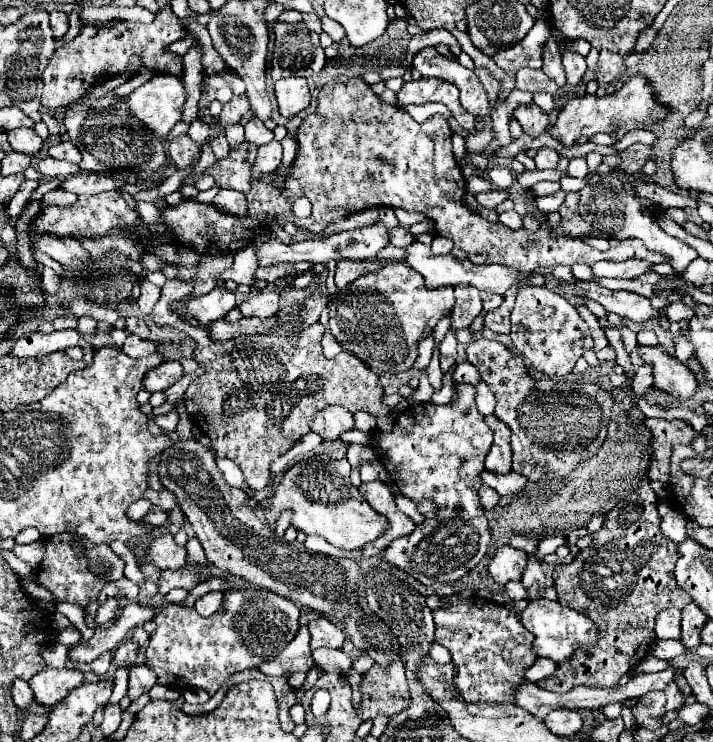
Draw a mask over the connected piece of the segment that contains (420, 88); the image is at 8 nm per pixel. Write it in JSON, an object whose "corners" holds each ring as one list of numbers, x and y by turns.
{"corners":[[441,79,409,81,397,93,397,105,399,107,405,107,409,103,421,105,421,103,431,103,431,101,447,105,451,115,457,119,457,123,463,129,471,131,475,127,475,117,471,117,471,113,467,113,459,103,459,89,447,81,441,81]]}

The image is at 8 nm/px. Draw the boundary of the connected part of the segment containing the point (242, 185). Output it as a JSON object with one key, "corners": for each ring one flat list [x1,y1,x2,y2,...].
{"corners":[[243,143,241,149,231,151,227,159,217,161,211,169,207,169,207,173,215,177,215,183,221,189,249,193,251,167,255,163,255,155,257,155,257,147,253,143]]}

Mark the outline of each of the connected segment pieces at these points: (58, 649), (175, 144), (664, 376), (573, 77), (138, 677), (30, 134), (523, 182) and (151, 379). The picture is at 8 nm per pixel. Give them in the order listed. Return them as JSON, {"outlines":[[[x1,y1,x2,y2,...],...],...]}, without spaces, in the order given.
{"outlines":[[[53,643,51,647,47,647,47,651,43,651,43,661,47,661,49,667,63,669,65,667,65,661,67,661,67,651,69,651,67,645]],[[187,133,175,137,169,145,169,157,177,169,189,167,191,161,199,155,201,155,201,147]],[[661,345,657,347,639,347,639,353,645,361,653,363,653,375,655,375,655,387,669,393,675,399,691,399,697,389,697,379,693,373,679,363,677,359,671,359]],[[565,49,563,53,563,65,565,65,565,73,567,73,567,85,575,87,583,81,583,73,587,71,585,59,579,53,573,53,569,49]],[[137,663,131,667,127,693,131,699,137,699,141,693,147,693,155,683,157,683,155,671,151,671,151,667,147,663]],[[17,129,17,131,11,131,9,133,9,145,17,153,35,155,41,149,43,139,33,129]],[[535,170,525,171,517,175,518,182,524,189,529,189,533,185,541,181,559,182,563,176,567,175,567,171,558,170]],[[163,361,143,377,143,389,147,389,149,393,163,391,173,383,177,383,181,375,183,375,183,367,179,361]]]}

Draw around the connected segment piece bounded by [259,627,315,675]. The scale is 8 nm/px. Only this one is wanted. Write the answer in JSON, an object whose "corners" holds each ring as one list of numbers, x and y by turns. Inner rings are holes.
{"corners":[[299,627,295,639,277,655,271,663,263,663,259,669,265,675,291,675,295,671,309,671,313,667,311,647,309,647,309,629]]}

